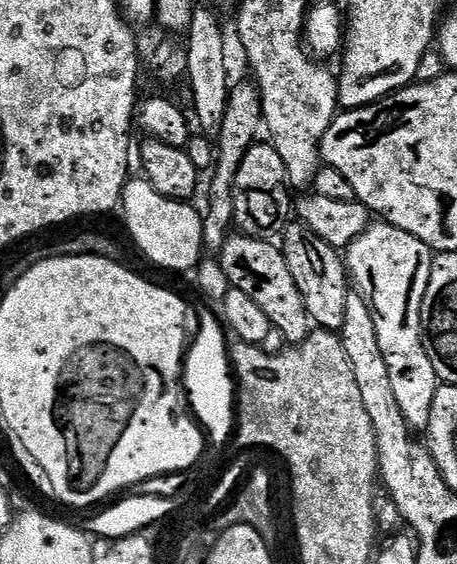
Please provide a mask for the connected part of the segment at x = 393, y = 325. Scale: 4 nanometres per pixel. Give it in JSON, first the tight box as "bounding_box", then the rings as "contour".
{"bounding_box":[345,222,441,430],"contour":[[[386,222],[372,223],[371,227],[365,230],[365,234],[354,240],[345,252],[346,270],[354,287],[359,295],[369,297],[373,326],[377,330],[377,346],[381,346],[381,354],[385,354],[385,366],[389,366],[389,382],[393,385],[397,406],[401,406],[401,414],[412,430],[426,429],[429,410],[433,408],[433,398],[441,387],[437,370],[433,370],[433,362],[429,362],[429,354],[423,345],[421,322],[421,306],[425,302],[425,290],[429,290],[432,259],[431,248],[425,246],[425,242]]]}

